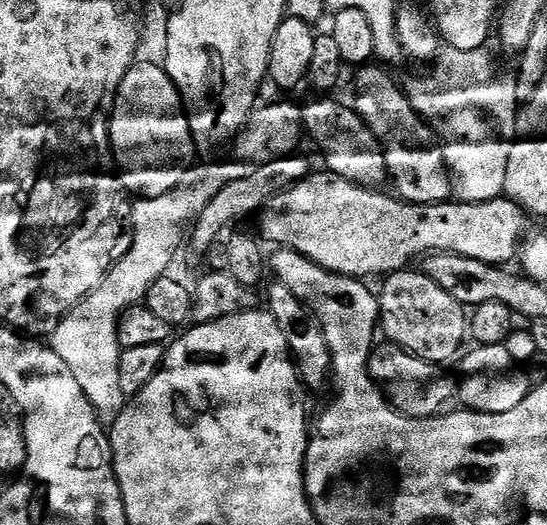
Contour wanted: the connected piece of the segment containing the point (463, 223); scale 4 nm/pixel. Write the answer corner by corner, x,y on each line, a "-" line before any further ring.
326,169
320,171
320,175
318,175
318,173
312,173
308,175
306,179
303,179
299,183
294,183
294,185
292,185
292,187
290,187
287,191
282,191
280,195
274,195
272,199
269,199
267,201
266,207
262,208
261,216
263,215
263,220
260,221
259,227
261,230
263,230
263,235
265,238
268,239
269,242
275,243
274,245
278,245
279,247
288,247
288,249
290,249
291,251
301,253
305,256
305,258
311,259
317,265
321,265
322,267
324,267
327,271
336,271
338,275
350,275
352,279
358,279
360,281
366,280
368,278
366,275
380,274
379,276
386,277
393,271
402,271
408,265
414,264
411,262
413,262
415,258
417,258
416,260
418,260
420,257
426,257
437,251
448,251
449,253
457,253
461,257
473,257
477,261
485,261
486,263
494,263
496,265
507,265
510,264
510,259
514,260
516,258
517,252
529,231
529,228
527,228
527,219
529,220
528,212
524,211
523,208
519,206
519,204
514,203
512,199
506,197
500,197
498,199
494,199
493,201
485,201
484,203
464,203
462,201
448,201
446,203
407,203
406,201
404,201
404,199
398,198
394,194
388,193
388,195
382,195
382,190
363,187
360,183
354,183
353,181
349,181
348,179
346,179
345,177
341,177
340,175
332,175
331,172

